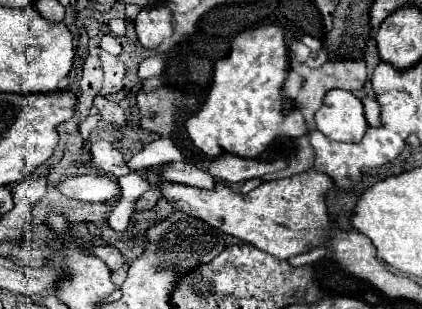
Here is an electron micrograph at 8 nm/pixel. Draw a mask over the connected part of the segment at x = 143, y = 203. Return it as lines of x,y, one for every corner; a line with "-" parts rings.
146,192
146,194
136,202
134,210
148,210
148,208
152,208
160,198
162,198
160,192

